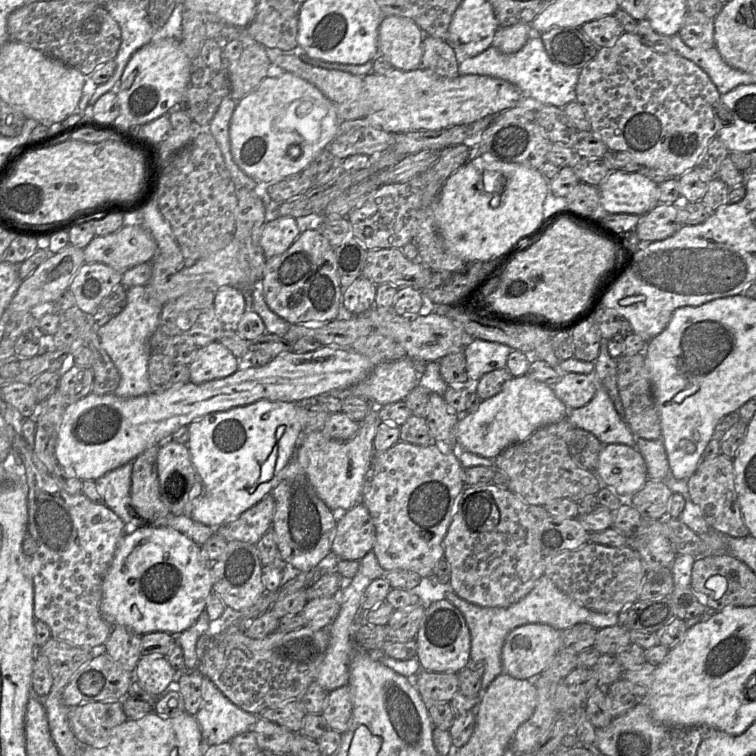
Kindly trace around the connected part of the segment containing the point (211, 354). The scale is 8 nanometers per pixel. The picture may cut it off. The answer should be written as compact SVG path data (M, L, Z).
M213 341L206 346L199 347L194 360L188 365L190 381L200 384L220 378L225 378L238 370L240 360L230 350L218 341Z

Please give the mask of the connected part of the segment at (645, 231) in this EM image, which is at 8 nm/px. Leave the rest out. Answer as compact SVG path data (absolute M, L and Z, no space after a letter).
M657 204L643 216L635 228L641 242L661 241L673 236L682 226L678 221L678 205Z

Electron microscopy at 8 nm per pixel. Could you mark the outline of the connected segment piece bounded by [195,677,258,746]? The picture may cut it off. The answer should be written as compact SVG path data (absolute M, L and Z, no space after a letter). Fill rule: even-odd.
M203 677L202 704L195 718L205 746L229 742L240 733L252 731L258 720L258 716L234 705L206 677Z

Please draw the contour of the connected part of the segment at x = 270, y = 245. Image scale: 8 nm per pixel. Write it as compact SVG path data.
M292 216L267 221L260 238L260 245L266 260L285 252L300 233L301 228Z

